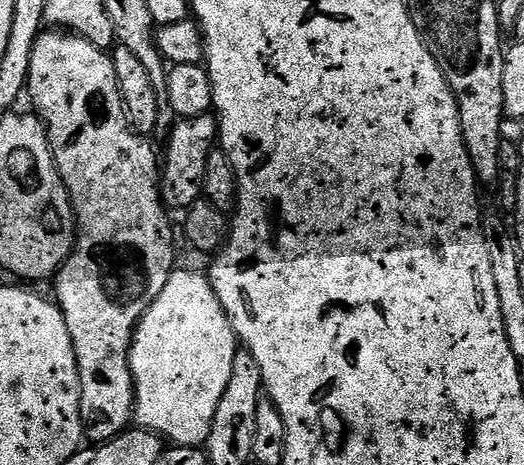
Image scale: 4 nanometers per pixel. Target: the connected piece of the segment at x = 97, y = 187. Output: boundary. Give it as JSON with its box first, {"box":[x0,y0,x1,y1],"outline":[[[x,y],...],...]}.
{"box":[27,30,176,445],"outline":[[[44,30],[40,32],[33,58],[29,62],[29,78],[27,79],[27,92],[35,103],[34,111],[47,127],[47,141],[51,143],[51,153],[55,159],[55,169],[59,171],[59,177],[67,192],[71,195],[71,207],[75,209],[75,249],[71,251],[71,257],[63,264],[63,267],[55,273],[55,294],[57,307],[62,310],[65,318],[65,326],[69,326],[69,338],[73,342],[73,350],[77,358],[77,370],[79,371],[79,385],[81,386],[81,418],[85,425],[85,436],[88,441],[96,445],[105,444],[122,432],[128,431],[133,420],[135,410],[135,379],[131,377],[131,340],[135,337],[135,327],[139,325],[139,319],[149,310],[151,303],[165,290],[165,282],[169,282],[171,273],[176,271],[175,264],[175,232],[171,229],[171,220],[168,209],[165,207],[161,195],[161,160],[155,152],[146,144],[144,137],[136,132],[127,118],[127,109],[123,107],[123,95],[117,82],[117,70],[114,59],[104,49],[96,44],[90,44],[88,40],[82,40],[79,36],[67,30]]]}

